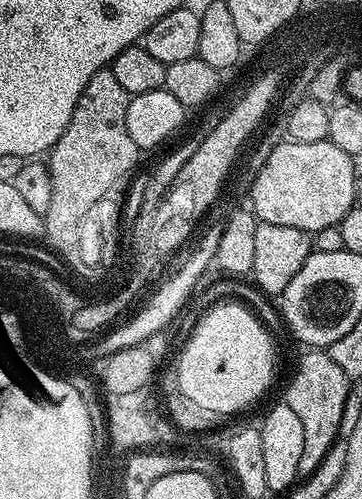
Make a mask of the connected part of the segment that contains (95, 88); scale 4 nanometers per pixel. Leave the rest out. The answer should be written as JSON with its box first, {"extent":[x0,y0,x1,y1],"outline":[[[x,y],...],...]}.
{"extent":[44,68,139,278],"outline":[[[106,68],[95,72],[91,80],[87,80],[87,88],[79,96],[79,104],[75,104],[75,112],[71,112],[71,120],[59,136],[59,140],[48,151],[47,165],[51,172],[51,205],[45,213],[44,237],[49,238],[48,245],[74,270],[85,278],[93,278],[101,274],[117,258],[117,225],[121,222],[126,195],[130,183],[134,181],[133,173],[137,170],[139,151],[135,140],[131,140],[131,132],[127,132],[127,108],[131,95],[115,80],[112,69]]]}

